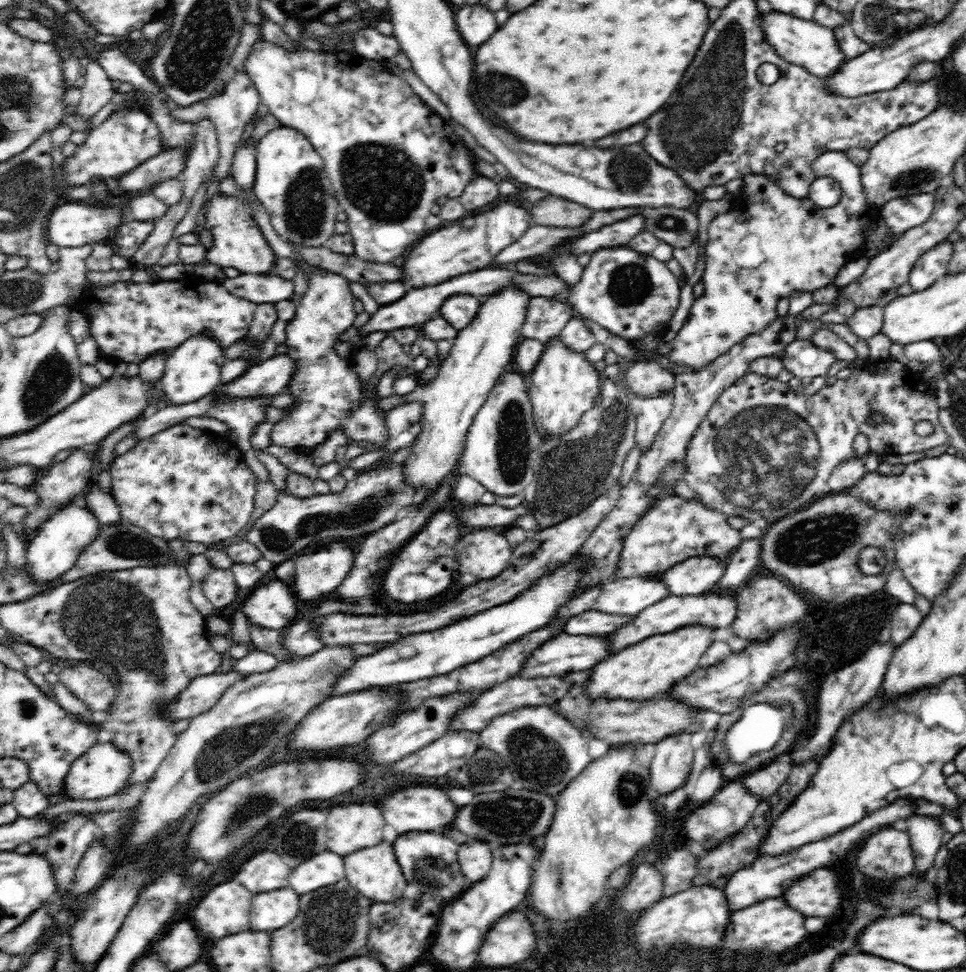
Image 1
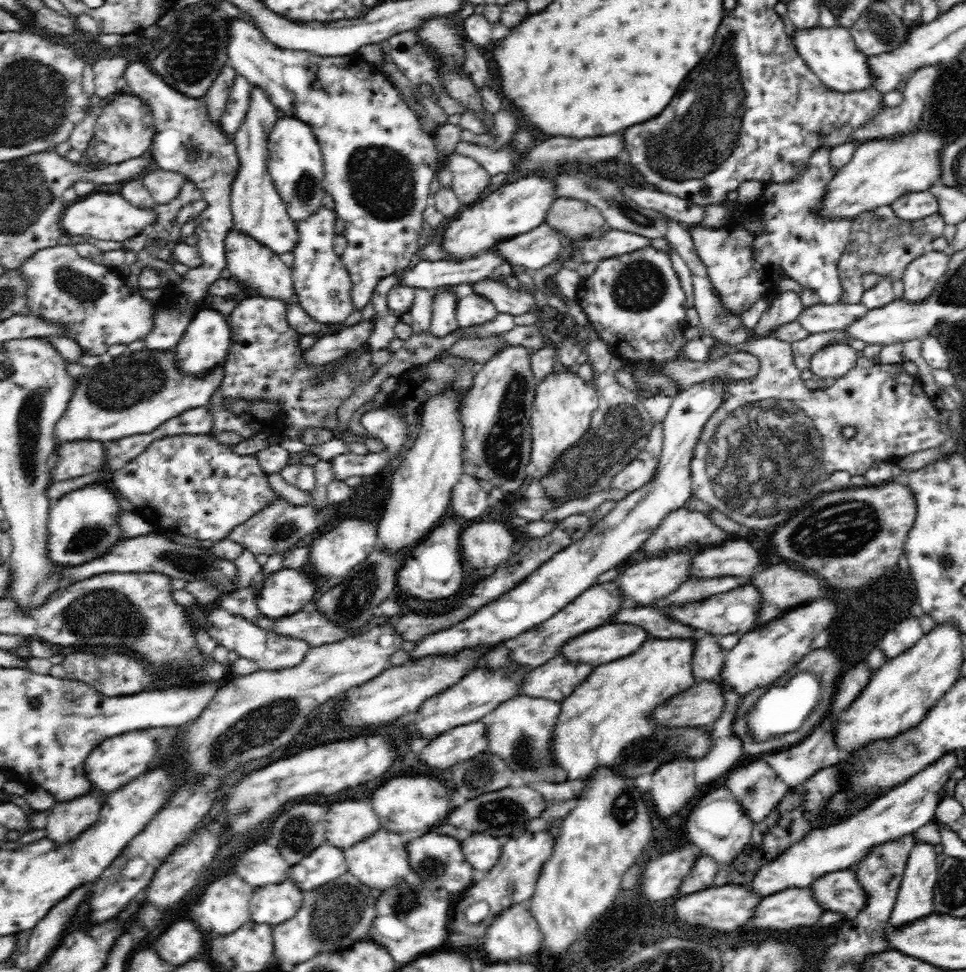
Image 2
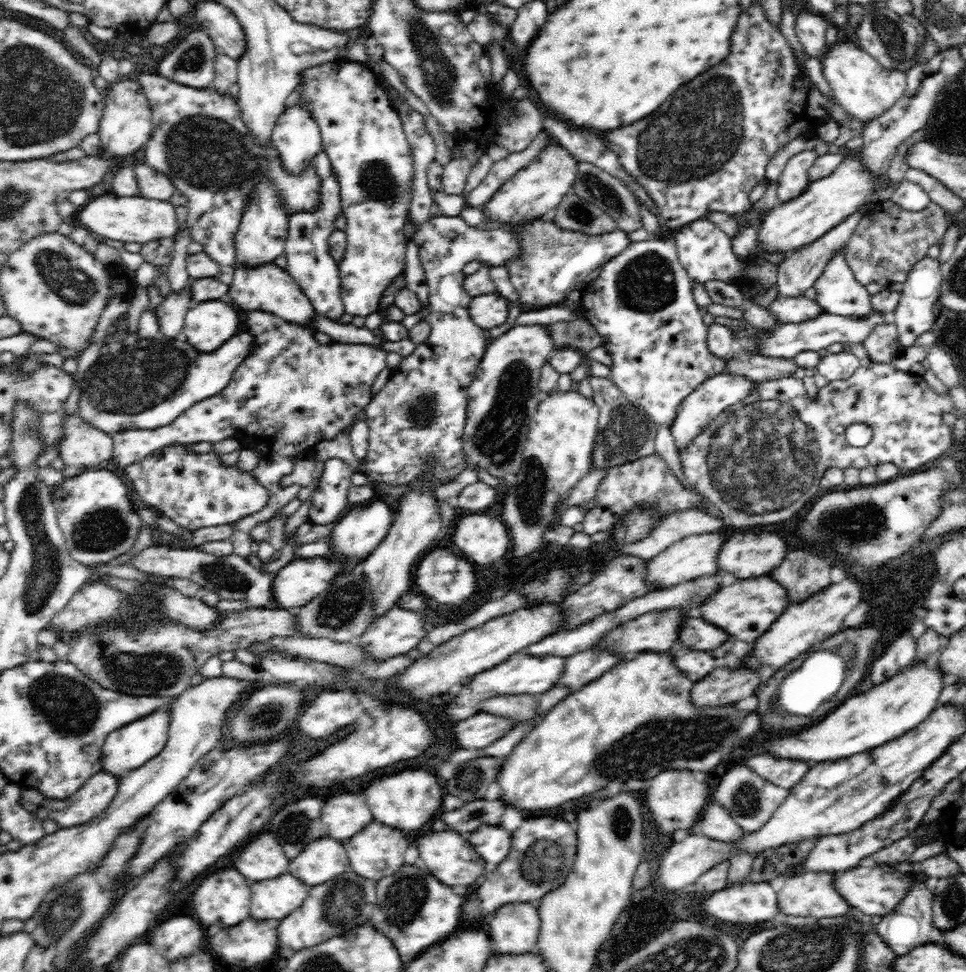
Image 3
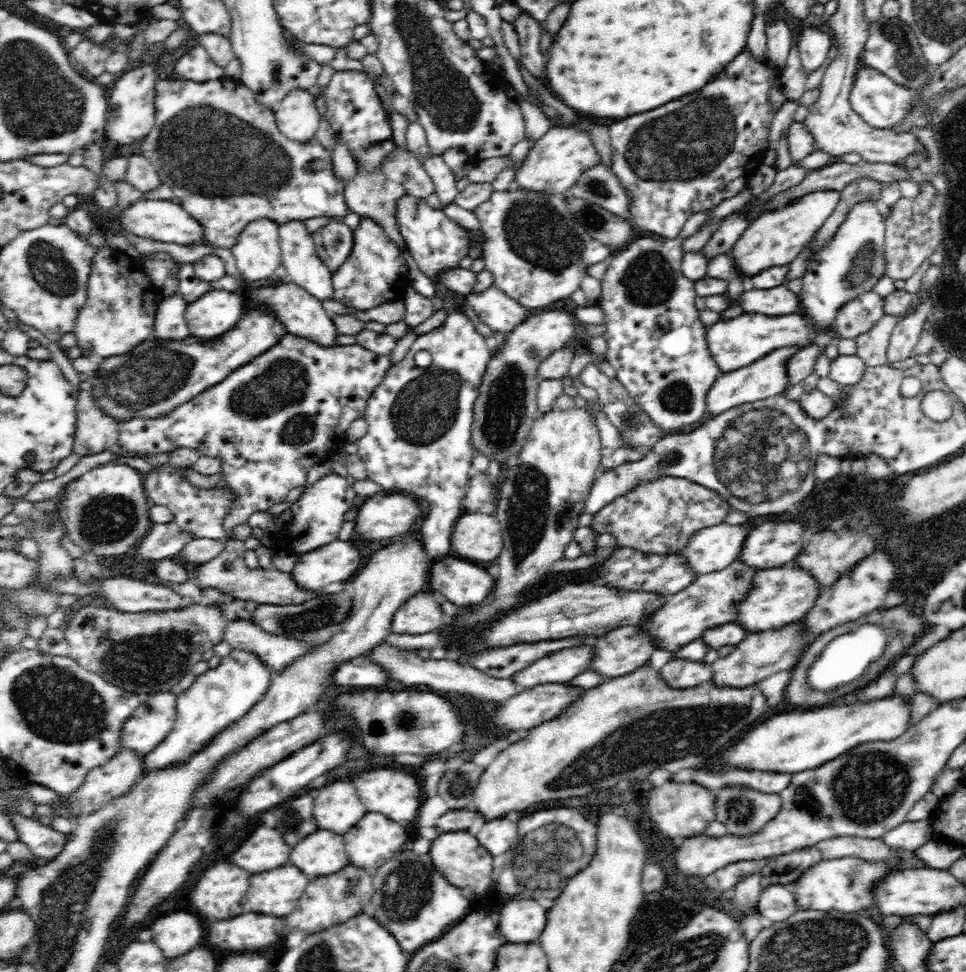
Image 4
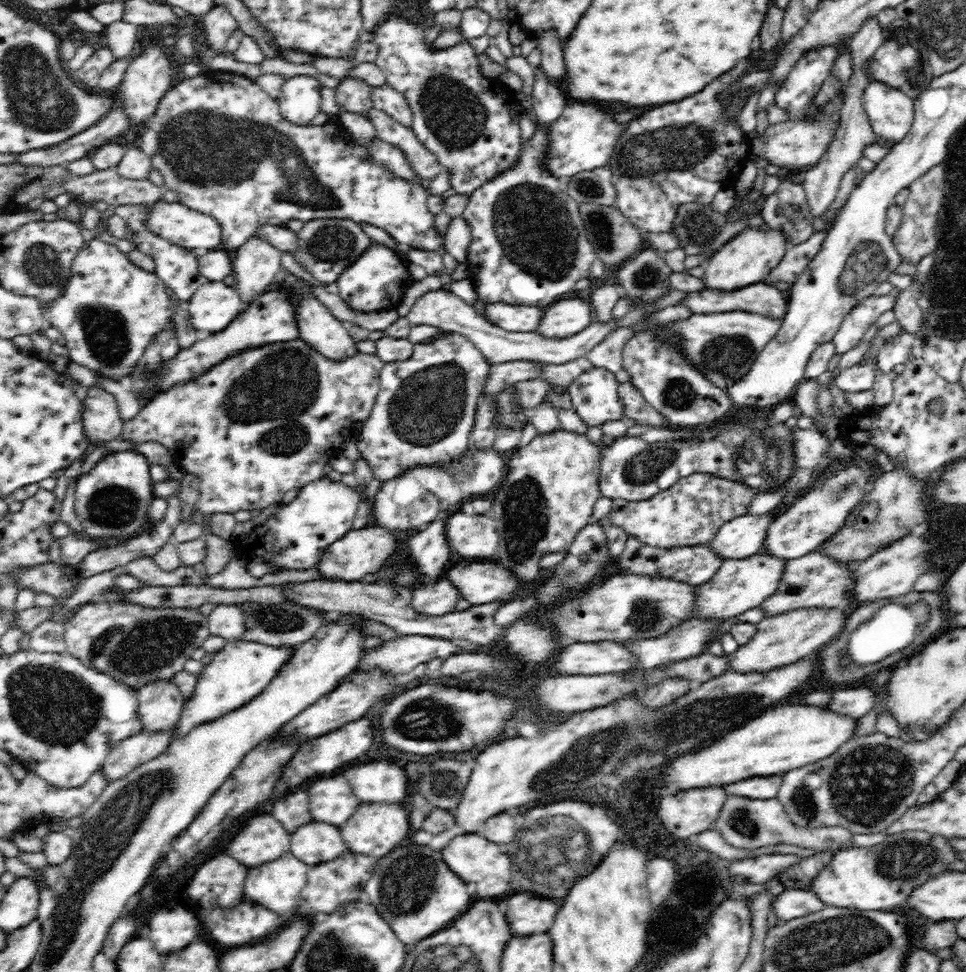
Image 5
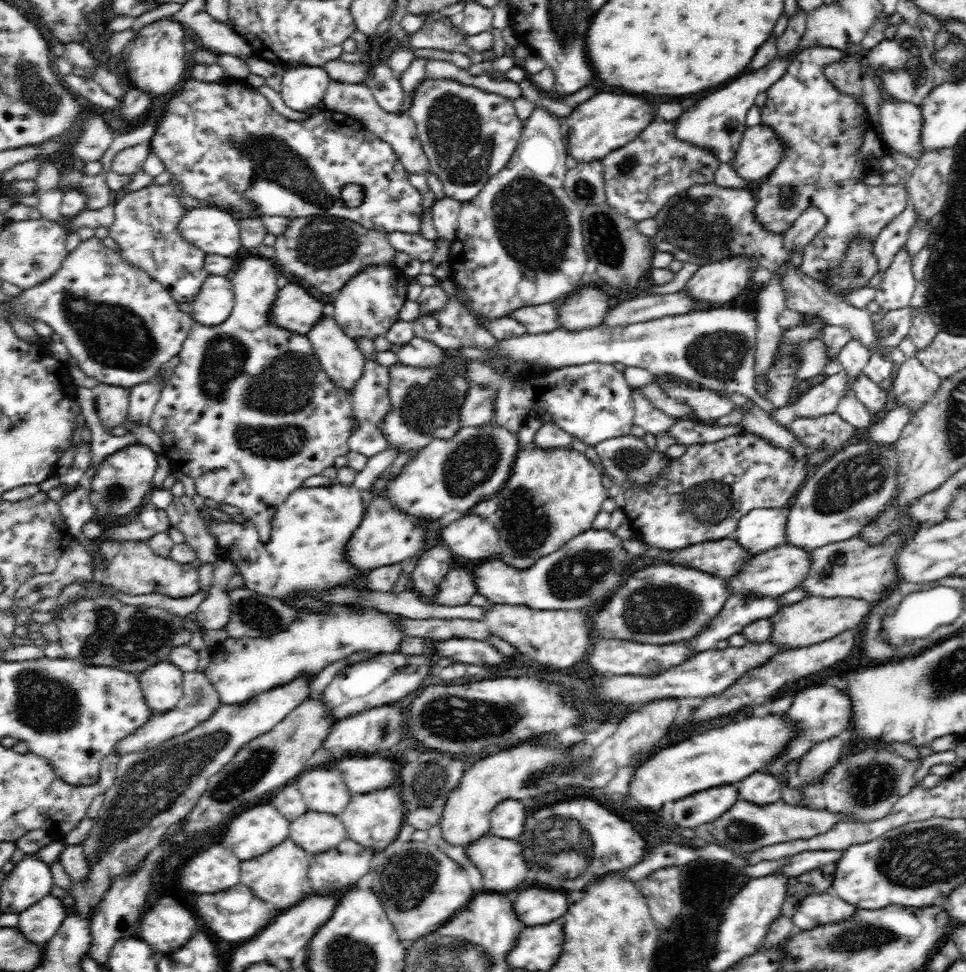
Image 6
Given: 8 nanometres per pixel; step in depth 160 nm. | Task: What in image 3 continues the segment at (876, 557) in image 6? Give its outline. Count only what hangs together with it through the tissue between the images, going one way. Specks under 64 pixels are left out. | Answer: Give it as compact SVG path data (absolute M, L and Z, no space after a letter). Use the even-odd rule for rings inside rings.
M768 576L737 580L732 586L724 586L706 599L693 615L702 617L704 621L722 629L740 645L745 646L754 643L754 638L764 634L764 631L772 626L772 622L791 604L786 599L788 598L786 593L787 591L778 582Z

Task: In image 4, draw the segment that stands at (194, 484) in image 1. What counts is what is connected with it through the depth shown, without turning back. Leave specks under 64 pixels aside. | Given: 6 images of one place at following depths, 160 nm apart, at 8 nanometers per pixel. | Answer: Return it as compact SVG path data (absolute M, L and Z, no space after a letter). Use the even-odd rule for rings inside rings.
M166 464L152 465L156 469L144 472L144 494L149 504L166 506L175 517L175 524L184 532L189 532L197 538L213 538L214 540L228 540L223 521L230 514L232 506L238 502L237 492L228 487L197 488L185 477L185 471L194 469L194 466L179 468Z

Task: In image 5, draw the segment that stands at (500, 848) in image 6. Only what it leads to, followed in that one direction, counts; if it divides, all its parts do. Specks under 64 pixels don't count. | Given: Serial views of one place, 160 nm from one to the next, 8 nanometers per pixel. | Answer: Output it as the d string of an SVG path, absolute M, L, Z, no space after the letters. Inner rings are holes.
M480 833L456 835L443 846L440 856L448 869L458 875L464 883L474 882L478 896L500 896L512 888L510 880L514 867L508 855L502 853L501 846L486 840Z

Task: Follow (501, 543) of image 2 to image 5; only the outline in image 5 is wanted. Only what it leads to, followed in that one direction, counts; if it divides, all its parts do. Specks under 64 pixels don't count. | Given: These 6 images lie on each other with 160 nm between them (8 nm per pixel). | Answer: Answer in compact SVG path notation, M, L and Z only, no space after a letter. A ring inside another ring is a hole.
M463 512L451 516L446 525L448 544L451 550L459 552L465 561L469 560L493 560L499 548L499 534L493 516L472 515L467 516Z

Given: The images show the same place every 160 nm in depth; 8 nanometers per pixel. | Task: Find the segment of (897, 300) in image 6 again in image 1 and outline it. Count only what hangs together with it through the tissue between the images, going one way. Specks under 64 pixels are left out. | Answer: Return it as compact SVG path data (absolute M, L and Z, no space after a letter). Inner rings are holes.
M830 151L821 154L812 163L812 171L814 175L818 178L830 177L836 180L838 184L842 187L841 202L832 208L820 208L814 206L809 197L796 198L795 196L790 196L780 185L775 178L770 178L769 176L764 176L763 174L746 174L742 176L742 184L740 192L738 195L744 198L744 202L740 203L738 206L733 206L730 210L723 214L715 217L708 225L708 244L705 248L705 261L706 268L701 277L701 281L704 285L704 290L699 298L695 298L691 308L688 318L685 320L682 328L678 331L675 339L670 342L670 350L665 355L668 359L668 371L674 372L679 367L690 368L692 372L701 371L705 369L715 358L726 354L734 345L737 345L743 338L747 336L758 334L762 332L770 323L773 323L778 317L778 311L776 310L777 304L780 299L789 297L794 291L809 292L812 293L822 286L828 286L828 284L833 284L833 279L836 278L837 272L846 264L846 262L857 255L861 255L864 247L866 246L866 229L872 223L878 221L880 214L880 207L875 204L868 202L864 187L861 181L861 170L857 163L852 162L850 157L845 153L845 151Z

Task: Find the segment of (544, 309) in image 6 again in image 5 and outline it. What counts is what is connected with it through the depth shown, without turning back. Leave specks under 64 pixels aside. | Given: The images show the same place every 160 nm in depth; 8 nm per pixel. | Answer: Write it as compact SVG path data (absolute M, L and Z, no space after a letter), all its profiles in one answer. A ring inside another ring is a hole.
M486 302L483 313L486 320L510 332L534 332L544 309L526 305Z

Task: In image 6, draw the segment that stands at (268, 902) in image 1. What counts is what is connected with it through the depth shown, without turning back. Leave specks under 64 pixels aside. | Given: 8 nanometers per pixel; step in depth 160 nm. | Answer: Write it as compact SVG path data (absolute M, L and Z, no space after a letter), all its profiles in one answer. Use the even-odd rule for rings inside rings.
M288 838L268 852L249 861L241 861L240 885L246 885L260 900L274 904L276 908L290 908L313 894L308 880L313 856Z

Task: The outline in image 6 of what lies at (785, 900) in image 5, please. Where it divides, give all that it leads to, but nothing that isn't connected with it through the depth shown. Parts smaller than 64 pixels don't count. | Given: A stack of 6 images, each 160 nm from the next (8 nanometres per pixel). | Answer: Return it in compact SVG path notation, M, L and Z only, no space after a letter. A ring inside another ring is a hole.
M812 892L796 902L794 915L790 919L798 930L811 930L819 924L836 923L847 917L851 918L853 913L856 913L856 908L846 901L826 892Z

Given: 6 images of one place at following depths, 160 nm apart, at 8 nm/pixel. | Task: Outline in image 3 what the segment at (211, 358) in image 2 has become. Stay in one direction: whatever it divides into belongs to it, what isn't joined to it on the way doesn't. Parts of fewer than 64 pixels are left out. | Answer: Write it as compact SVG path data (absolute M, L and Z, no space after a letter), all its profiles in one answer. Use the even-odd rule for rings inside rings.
M225 299L197 303L185 316L186 342L200 353L213 353L241 331L239 313Z

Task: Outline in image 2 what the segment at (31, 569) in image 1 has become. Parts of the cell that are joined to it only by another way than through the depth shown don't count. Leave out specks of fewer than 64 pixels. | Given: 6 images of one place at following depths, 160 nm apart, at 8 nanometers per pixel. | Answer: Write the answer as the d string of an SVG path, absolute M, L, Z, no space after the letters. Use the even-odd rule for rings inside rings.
M106 481L84 486L62 496L47 516L46 558L56 565L73 567L106 554L110 547L124 537L117 522L117 515L121 512L119 497Z

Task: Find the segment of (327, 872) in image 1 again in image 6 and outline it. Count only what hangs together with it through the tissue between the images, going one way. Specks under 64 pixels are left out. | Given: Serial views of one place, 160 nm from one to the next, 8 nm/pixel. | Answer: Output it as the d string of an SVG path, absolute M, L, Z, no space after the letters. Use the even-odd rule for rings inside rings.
M307 810L289 824L289 838L314 856L336 848L348 839L348 833L339 815Z

